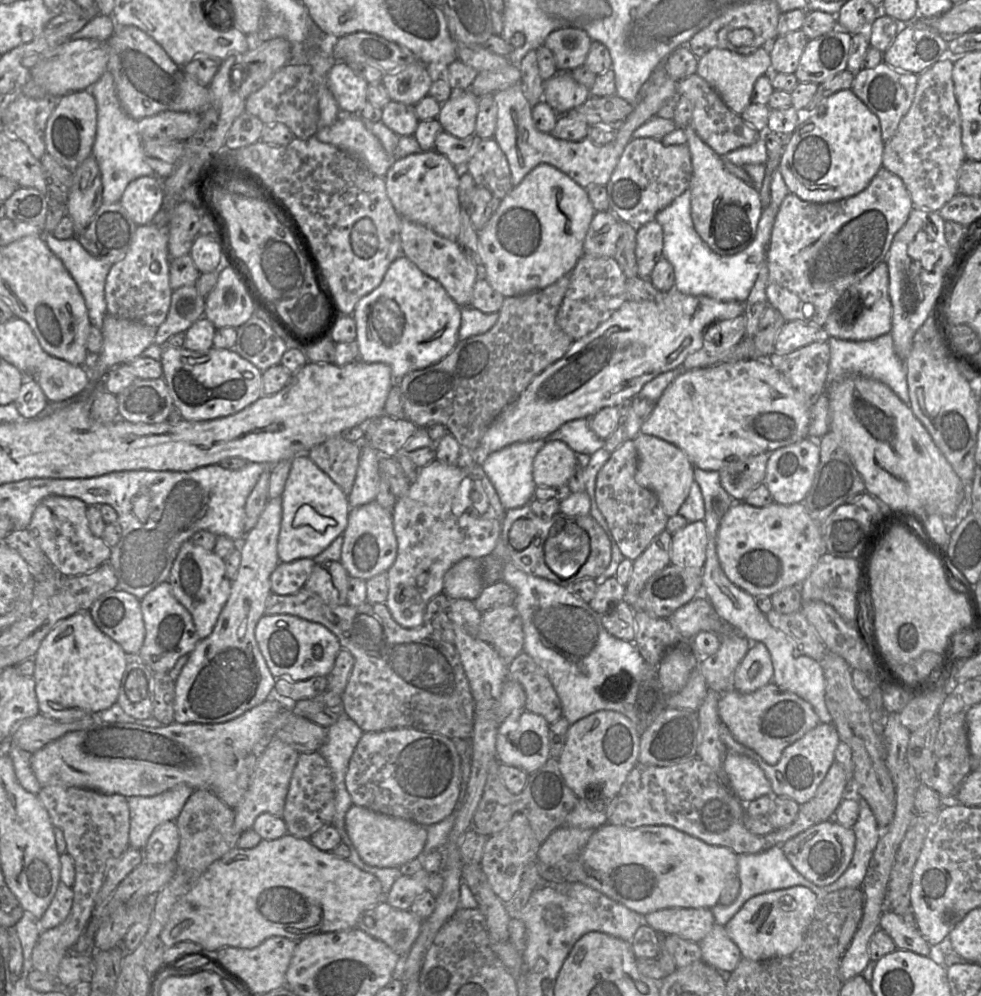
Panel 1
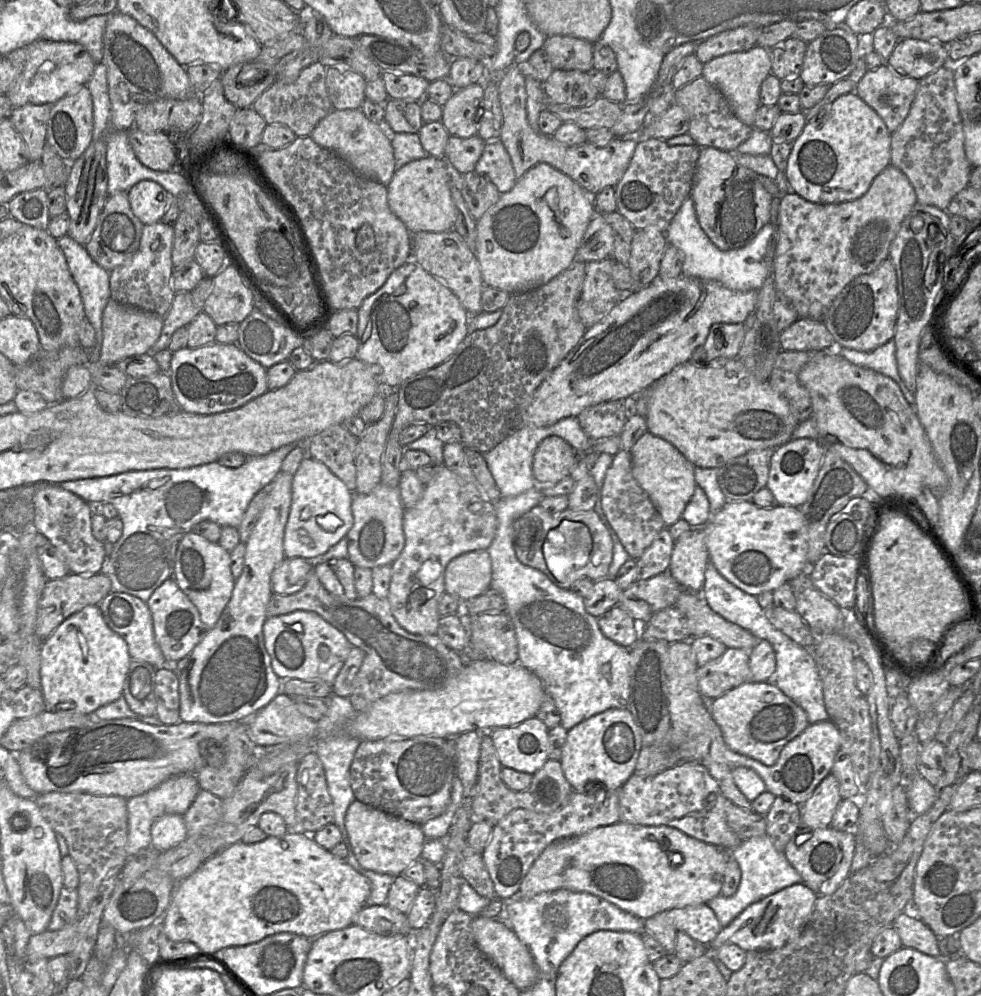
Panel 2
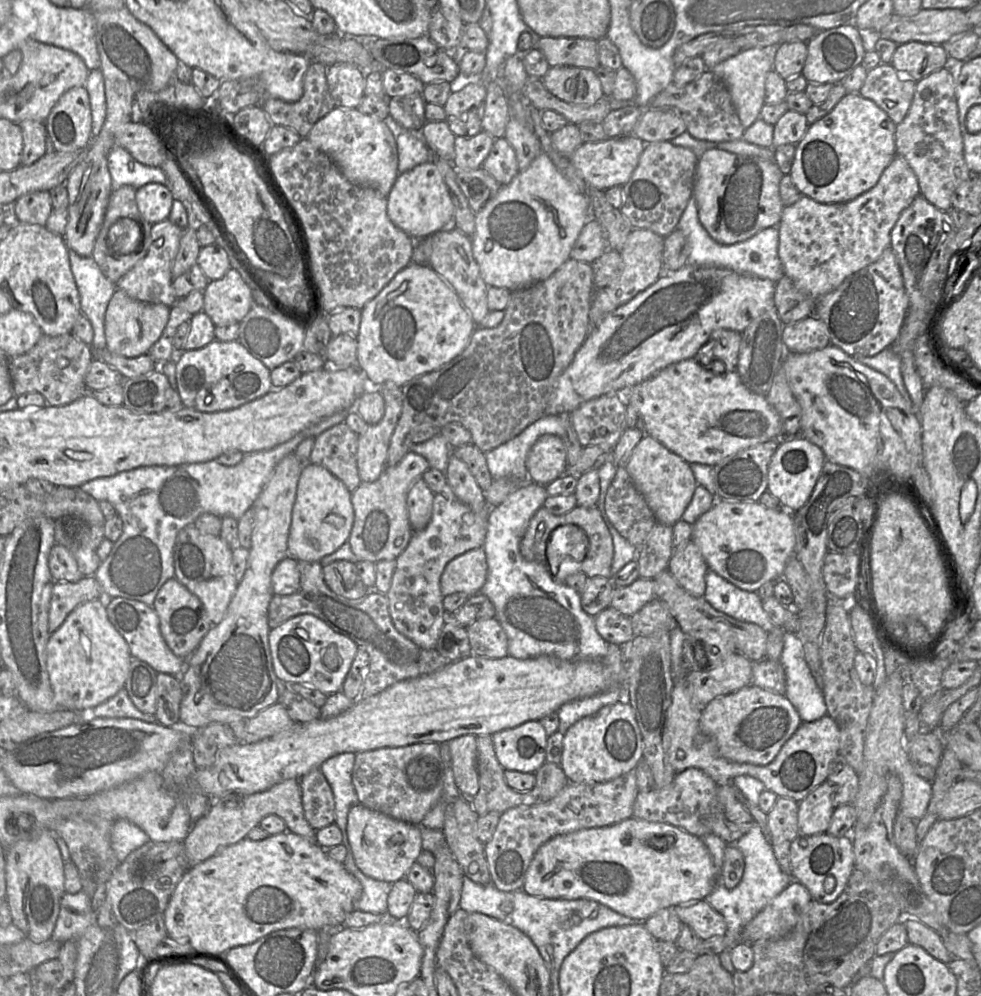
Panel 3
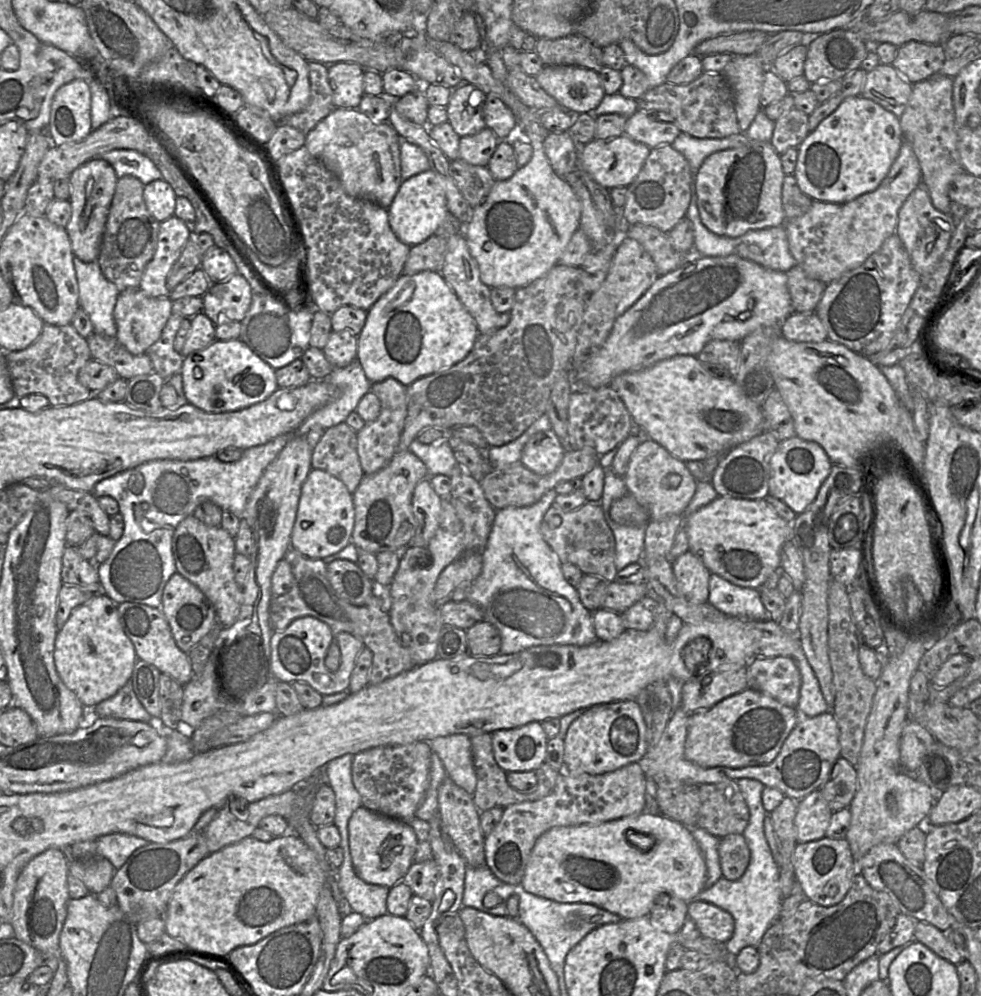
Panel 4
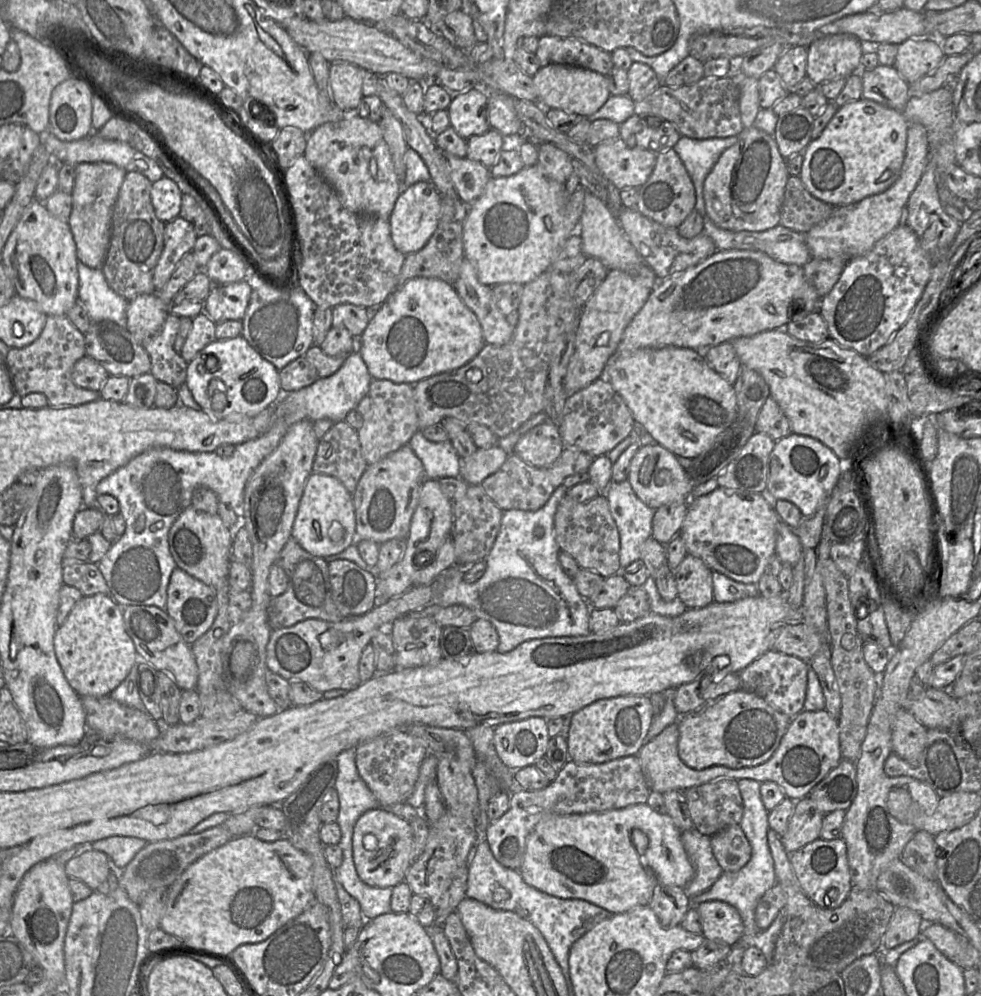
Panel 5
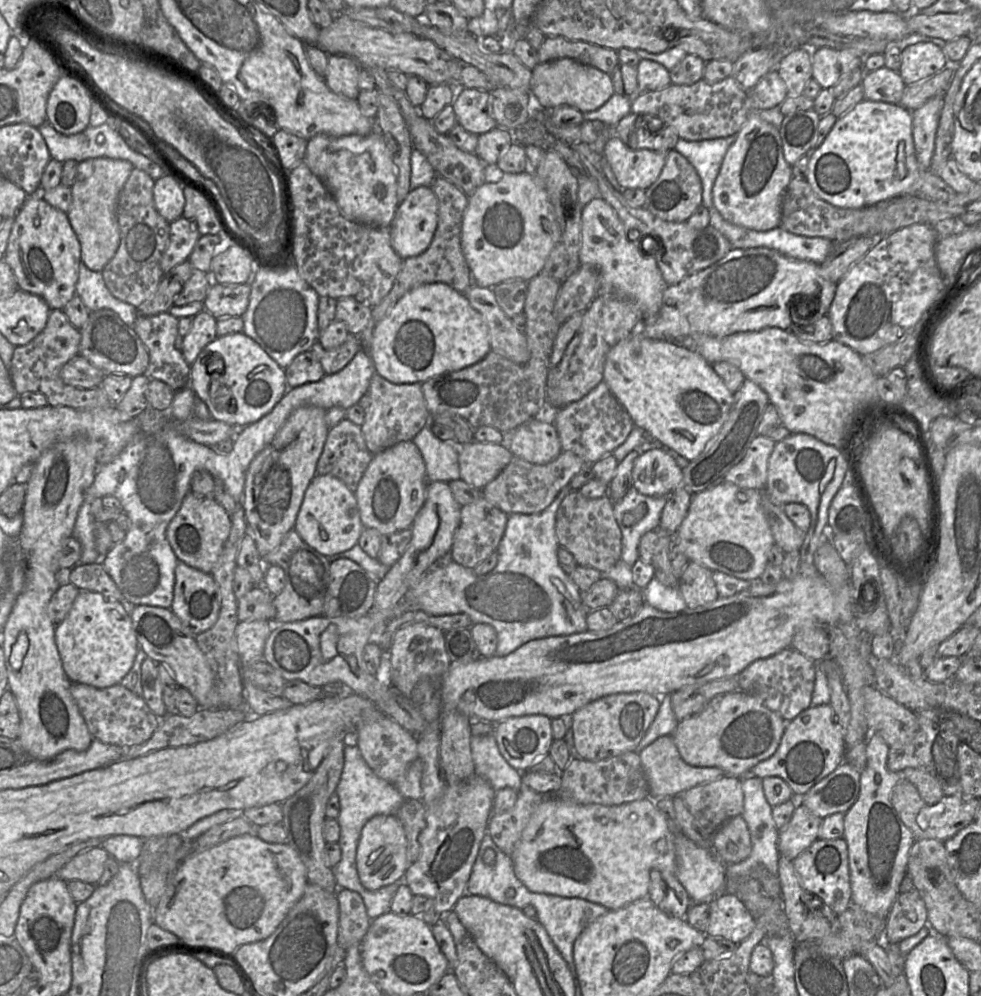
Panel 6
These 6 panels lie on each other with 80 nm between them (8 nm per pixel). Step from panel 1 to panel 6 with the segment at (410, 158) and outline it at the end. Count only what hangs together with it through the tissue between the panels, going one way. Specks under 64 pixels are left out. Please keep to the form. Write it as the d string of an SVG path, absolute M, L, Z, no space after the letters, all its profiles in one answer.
M430 186L411 190L399 203L389 226L390 242L401 259L418 256L427 250L433 239L438 223L438 199Z

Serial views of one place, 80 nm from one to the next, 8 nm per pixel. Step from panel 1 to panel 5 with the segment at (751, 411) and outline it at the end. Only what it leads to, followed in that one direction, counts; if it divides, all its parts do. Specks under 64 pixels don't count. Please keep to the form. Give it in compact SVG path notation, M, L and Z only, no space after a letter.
M671 346L661 349L642 348L627 356L620 356L615 362L608 361L605 368L606 380L623 398L634 420L646 429L657 444L677 457L694 459L706 452L716 437L733 423L737 414L734 385L710 368L702 352Z

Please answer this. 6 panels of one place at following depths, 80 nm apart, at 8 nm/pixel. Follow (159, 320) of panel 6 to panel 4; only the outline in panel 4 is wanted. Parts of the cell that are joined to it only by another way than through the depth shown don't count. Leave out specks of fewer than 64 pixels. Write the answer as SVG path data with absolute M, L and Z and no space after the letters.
M172 313L160 338L145 352L152 361L154 371L165 381L174 374L181 373L185 357L174 349L174 340L183 319L183 316Z

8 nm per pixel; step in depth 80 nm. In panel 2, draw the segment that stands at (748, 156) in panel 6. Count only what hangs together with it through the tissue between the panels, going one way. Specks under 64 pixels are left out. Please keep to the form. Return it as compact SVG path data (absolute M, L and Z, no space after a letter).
M701 147L693 179L691 198L698 222L712 241L722 251L739 249L749 244L764 225L772 222L771 205L773 195L770 194L757 173L738 163L733 152L722 151L713 147Z

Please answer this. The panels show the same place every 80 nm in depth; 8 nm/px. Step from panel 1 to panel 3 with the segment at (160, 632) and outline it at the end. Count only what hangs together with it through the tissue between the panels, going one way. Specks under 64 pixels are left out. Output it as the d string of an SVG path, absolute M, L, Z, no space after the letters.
M175 577L163 584L152 607L159 617L160 632L166 644L181 659L192 655L213 626L200 599Z

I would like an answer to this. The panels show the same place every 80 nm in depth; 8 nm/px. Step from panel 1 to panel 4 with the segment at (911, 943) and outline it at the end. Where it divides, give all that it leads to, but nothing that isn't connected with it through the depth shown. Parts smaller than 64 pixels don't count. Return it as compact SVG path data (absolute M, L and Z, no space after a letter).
M917 921L914 939L933 951L939 957L951 962L955 966L965 960L964 956L947 939L945 934L934 925Z

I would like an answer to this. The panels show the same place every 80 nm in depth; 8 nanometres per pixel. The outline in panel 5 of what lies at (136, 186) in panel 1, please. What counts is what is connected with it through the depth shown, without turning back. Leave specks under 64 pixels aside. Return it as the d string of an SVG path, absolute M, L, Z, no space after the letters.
M167 177L152 183L151 203L156 217L167 223L179 216L182 193L177 184Z

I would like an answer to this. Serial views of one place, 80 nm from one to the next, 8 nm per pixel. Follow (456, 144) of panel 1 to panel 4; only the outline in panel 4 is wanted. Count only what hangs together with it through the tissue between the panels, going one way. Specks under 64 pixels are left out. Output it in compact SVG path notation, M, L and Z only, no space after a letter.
M484 128L472 136L461 137L459 159L471 165L487 167L499 141L500 139L489 128Z

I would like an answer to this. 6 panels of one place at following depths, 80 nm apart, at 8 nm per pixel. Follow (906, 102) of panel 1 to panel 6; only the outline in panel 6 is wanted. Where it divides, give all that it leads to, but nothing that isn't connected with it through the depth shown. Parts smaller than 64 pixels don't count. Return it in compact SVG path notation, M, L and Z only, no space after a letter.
M885 66L874 71L866 71L861 85L866 100L892 104L900 104L906 87L899 72Z

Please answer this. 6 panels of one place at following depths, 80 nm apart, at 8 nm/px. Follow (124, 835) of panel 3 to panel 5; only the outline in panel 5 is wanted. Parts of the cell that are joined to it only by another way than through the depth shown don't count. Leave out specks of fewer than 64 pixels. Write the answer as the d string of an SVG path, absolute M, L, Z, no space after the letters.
M111 836L93 842L91 849L105 853L117 867L123 869L147 844L136 837Z

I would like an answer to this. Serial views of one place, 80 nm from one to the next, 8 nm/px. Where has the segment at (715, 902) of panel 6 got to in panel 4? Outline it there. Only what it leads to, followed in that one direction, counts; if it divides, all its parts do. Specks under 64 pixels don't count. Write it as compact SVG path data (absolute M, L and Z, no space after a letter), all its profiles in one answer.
M694 899L688 902L687 915L705 938L725 944L733 935L734 918L714 904Z

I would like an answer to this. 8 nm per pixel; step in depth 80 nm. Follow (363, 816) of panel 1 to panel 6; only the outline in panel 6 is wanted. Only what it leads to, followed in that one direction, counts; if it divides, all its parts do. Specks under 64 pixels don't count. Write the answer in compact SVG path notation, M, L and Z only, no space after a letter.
M376 815L364 825L356 853L356 869L364 888L378 890L403 879L409 866L404 828L395 815Z

